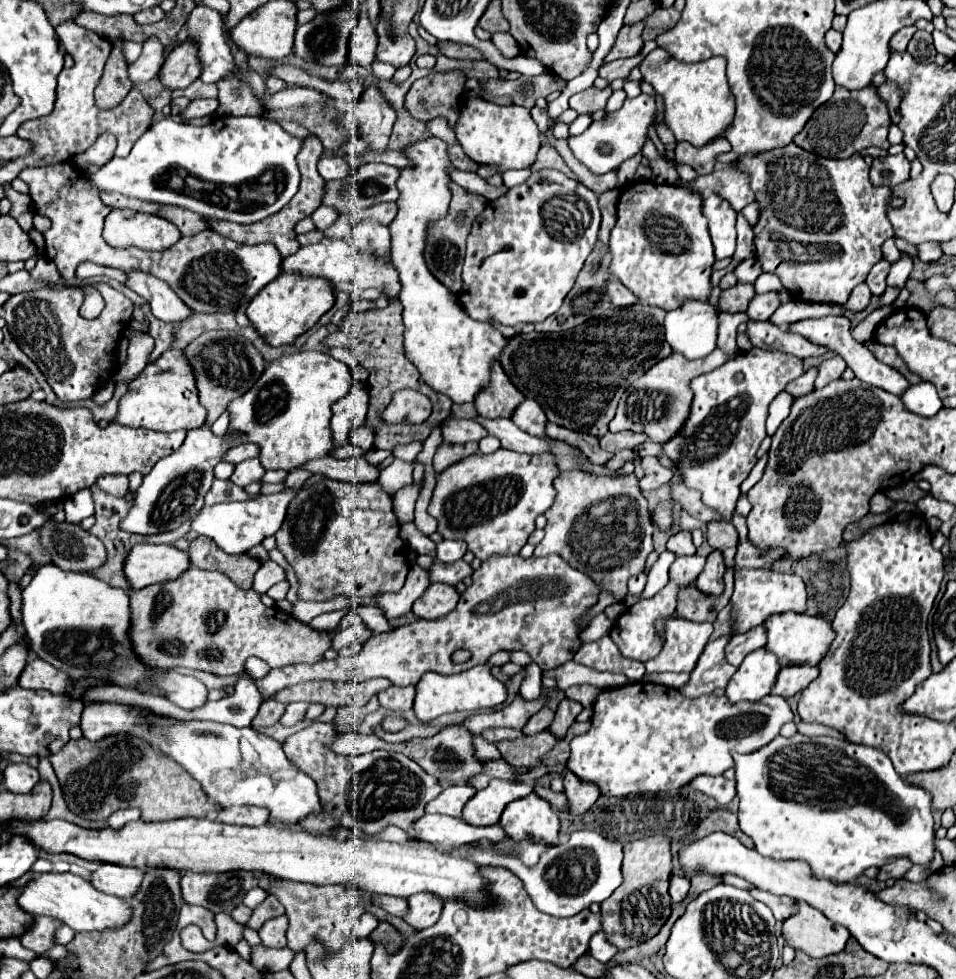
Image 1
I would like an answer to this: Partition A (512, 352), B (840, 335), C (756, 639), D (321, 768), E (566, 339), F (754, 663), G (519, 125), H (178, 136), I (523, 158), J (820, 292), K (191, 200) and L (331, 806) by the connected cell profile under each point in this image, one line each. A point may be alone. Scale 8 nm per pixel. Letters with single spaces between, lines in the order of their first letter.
A E
B
C
D L
F
G I
H K
J

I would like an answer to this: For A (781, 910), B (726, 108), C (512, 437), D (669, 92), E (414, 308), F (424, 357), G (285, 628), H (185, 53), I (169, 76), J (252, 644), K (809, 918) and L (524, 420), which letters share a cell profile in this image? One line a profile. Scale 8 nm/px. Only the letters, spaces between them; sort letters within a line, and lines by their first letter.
A
B D
C
E F
G J
H I
K
L

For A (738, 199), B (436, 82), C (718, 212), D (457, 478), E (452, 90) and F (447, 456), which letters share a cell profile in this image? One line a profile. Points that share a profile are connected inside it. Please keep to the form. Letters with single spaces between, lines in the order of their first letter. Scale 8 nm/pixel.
A
B E
C
D
F

